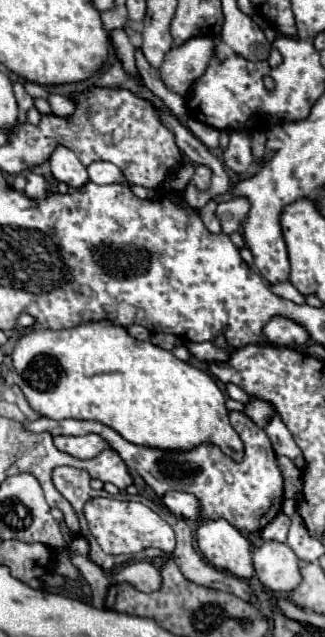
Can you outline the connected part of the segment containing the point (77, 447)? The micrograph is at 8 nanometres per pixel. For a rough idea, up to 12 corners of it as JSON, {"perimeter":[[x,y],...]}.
{"perimeter":[[94,433],[54,437],[60,451],[94,459],[108,443]]}

